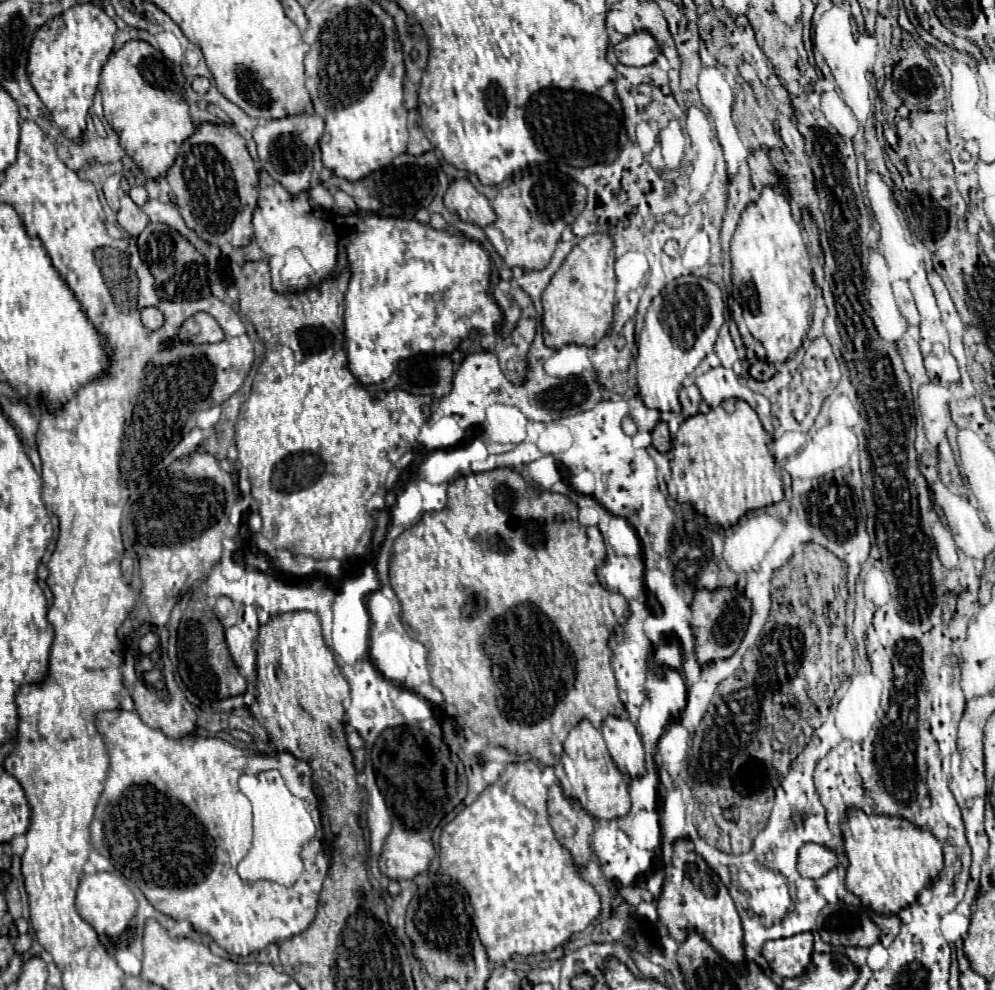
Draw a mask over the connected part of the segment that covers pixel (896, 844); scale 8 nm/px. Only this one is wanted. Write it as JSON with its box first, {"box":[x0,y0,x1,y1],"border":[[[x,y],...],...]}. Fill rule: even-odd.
{"box":[841,807,943,915],"border":[[[851,807],[845,813],[841,825],[845,853],[849,857],[845,885],[867,907],[883,915],[895,915],[909,907],[919,891],[929,885],[943,867],[943,853],[937,837],[927,829],[913,825],[903,817],[891,815],[867,815],[865,811]]]}

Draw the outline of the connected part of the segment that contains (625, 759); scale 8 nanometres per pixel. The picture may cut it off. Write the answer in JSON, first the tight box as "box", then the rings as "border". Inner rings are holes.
{"box":[601,717,645,777],"border":[[[607,717],[601,725],[601,733],[615,765],[623,773],[629,773],[633,777],[645,773],[643,743],[629,719]]]}

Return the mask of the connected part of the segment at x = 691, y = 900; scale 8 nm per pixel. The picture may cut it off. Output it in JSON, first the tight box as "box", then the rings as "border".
{"box":[655,841,745,965],"border":[[[687,841],[677,843],[673,861],[671,861],[671,865],[665,867],[663,891],[655,899],[659,921],[667,927],[669,935],[675,941],[683,941],[689,933],[697,931],[727,961],[741,965],[745,961],[743,929],[741,929],[741,919],[733,905],[733,899],[731,899],[727,887],[723,885],[723,881],[717,877],[717,873],[705,863],[705,859],[689,849],[691,849],[691,845]]]}

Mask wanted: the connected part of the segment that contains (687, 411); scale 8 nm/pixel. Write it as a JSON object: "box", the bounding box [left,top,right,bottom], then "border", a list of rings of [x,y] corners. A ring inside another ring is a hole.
{"box":[679,385,701,417],"border":[[[689,385],[689,387],[681,387],[679,391],[679,401],[681,401],[681,407],[683,407],[683,417],[691,417],[697,413],[697,407],[699,407],[699,401],[701,401],[701,393],[695,385]]]}

